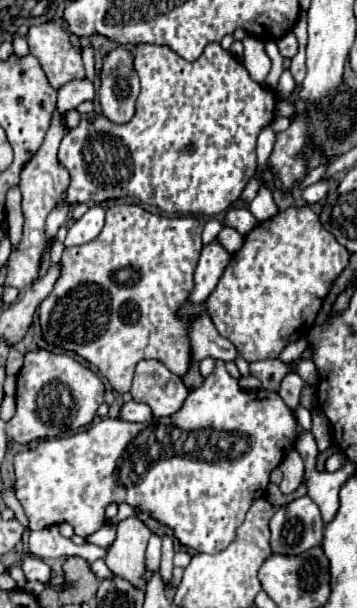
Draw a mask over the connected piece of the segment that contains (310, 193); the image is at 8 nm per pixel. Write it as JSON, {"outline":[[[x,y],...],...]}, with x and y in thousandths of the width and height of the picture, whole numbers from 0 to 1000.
{"outline":[[[896,296],[896,299],[852,309],[852,313],[846,313],[846,326],[852,326],[863,336],[896,332],[896,329],[919,319],[924,309],[930,309],[930,296]]]}

